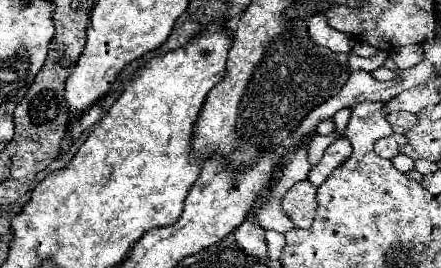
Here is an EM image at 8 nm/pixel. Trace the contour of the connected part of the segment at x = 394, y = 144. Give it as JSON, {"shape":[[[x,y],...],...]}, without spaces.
{"shape":[[[391,135],[387,139],[379,139],[375,143],[375,151],[381,157],[395,157],[401,153],[401,147],[407,143],[405,135]]]}

